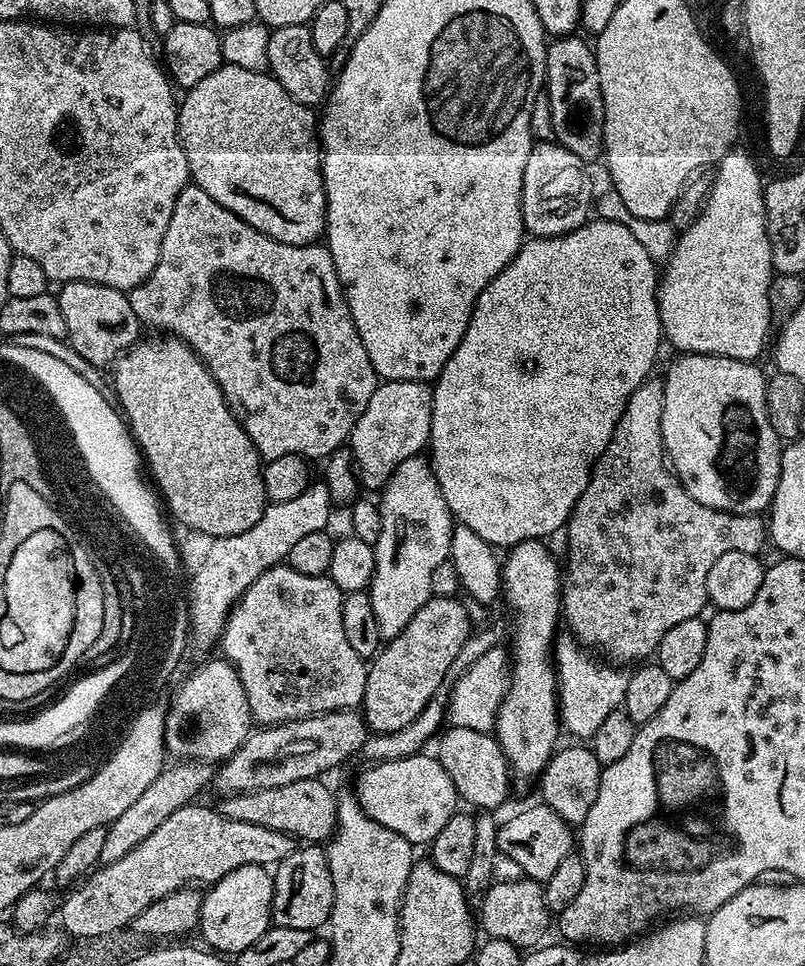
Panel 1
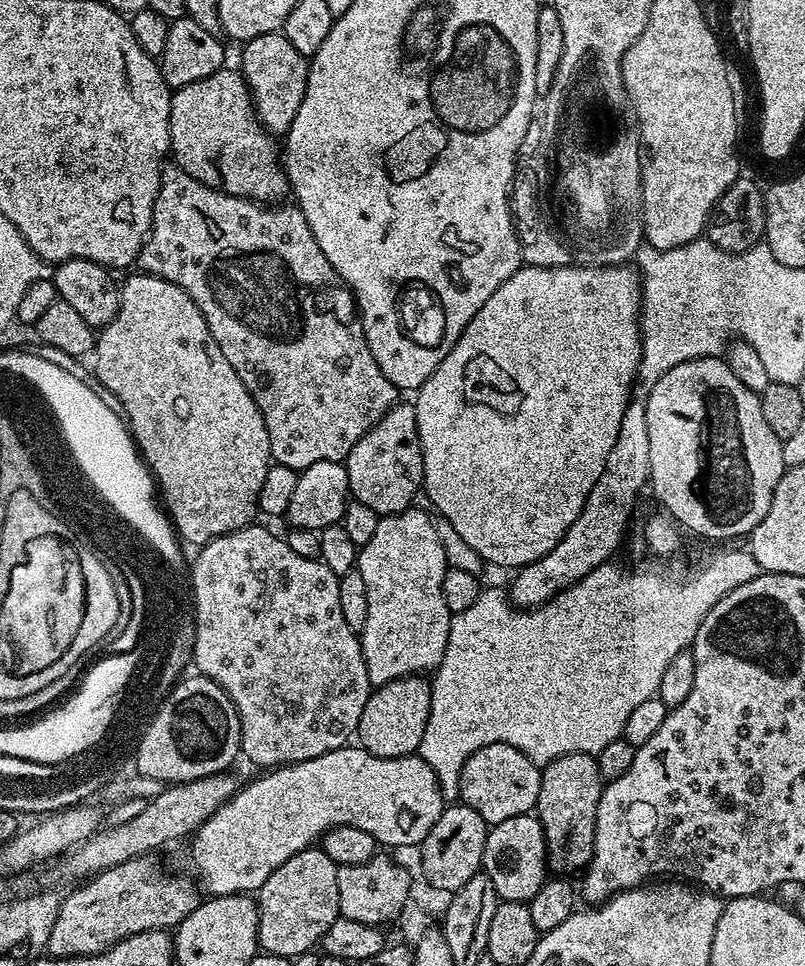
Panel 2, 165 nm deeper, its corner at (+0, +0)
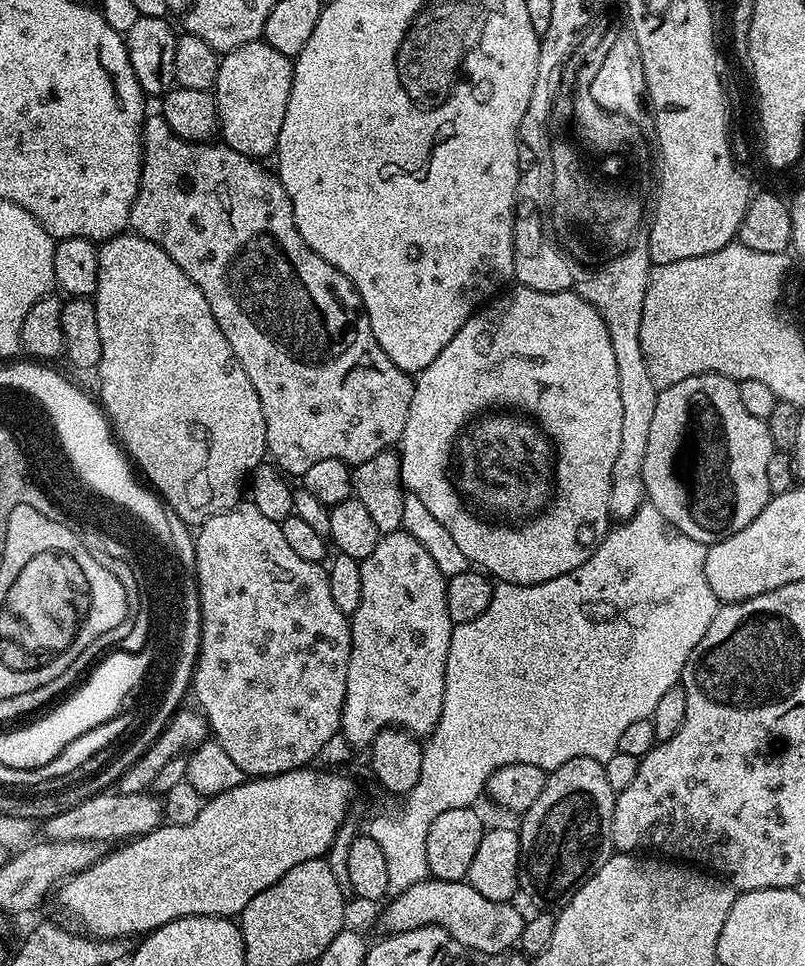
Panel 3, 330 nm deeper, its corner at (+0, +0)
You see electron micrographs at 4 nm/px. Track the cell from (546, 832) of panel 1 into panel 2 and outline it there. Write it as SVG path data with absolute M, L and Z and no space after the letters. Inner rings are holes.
M534 814L506 818L506 822L491 825L486 838L482 870L494 882L494 890L501 901L527 902L542 890L548 870L548 847L540 820Z

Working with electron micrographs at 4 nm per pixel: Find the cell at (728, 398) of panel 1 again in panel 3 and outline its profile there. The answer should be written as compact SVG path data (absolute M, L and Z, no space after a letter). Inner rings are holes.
M703 372L690 378L682 378L682 382L674 382L674 386L669 388L659 389L658 402L654 406L654 419L652 425L650 425L650 442L646 442L646 462L642 466L646 500L647 503L653 504L660 511L662 518L679 535L694 538L699 544L711 546L717 544L720 540L726 539L727 536L738 534L738 530L750 526L750 522L754 522L754 518L758 518L758 514L762 514L762 510L767 506L772 496L770 482L766 482L766 465L770 463L770 458L774 451L770 430L768 429L768 421L762 418L754 418L754 414L746 411L742 398L738 395L739 389L739 383L731 380L729 376Z

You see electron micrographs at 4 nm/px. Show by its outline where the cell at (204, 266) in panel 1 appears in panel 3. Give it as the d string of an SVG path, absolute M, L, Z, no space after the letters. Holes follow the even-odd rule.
M160 114L149 115L144 121L142 151L144 165L140 171L140 185L128 219L131 231L162 246L162 250L166 250L166 254L170 254L170 258L174 258L174 262L182 266L186 278L190 278L190 282L194 282L194 286L198 286L198 290L206 294L206 302L210 302L210 314L214 314L214 322L218 322L222 334L226 334L230 350L234 350L238 362L242 362L242 370L246 370L246 378L250 378L254 391L258 393L258 402L262 402L262 414L266 418L266 452L276 467L289 477L300 478L306 470L310 470L310 466L324 461L325 458L338 458L349 466L355 466L374 458L379 452L387 452L393 446L399 445L406 430L406 418L410 414L414 398L413 377L407 372L400 372L398 366L394 366L394 362L386 358L386 350L378 346L378 338L374 338L374 330L370 330L368 315L364 313L364 303L352 281L343 276L339 268L330 266L330 262L314 254L314 250L306 246L302 234L298 234L292 199L286 194L279 175L271 171L268 173L260 165L263 163L257 162L253 157L238 154L238 150L230 150L223 142L184 140L174 134L174 130L170 130L170 126Z

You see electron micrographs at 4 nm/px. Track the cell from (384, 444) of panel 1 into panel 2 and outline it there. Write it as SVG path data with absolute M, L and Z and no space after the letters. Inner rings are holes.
M397 402L381 420L350 450L348 459L343 461L344 469L348 475L348 490L351 499L362 502L362 506L370 506L380 517L393 516L404 512L417 503L416 495L421 495L424 487L424 467L422 466L422 446L418 438L418 418L416 409L411 403Z

